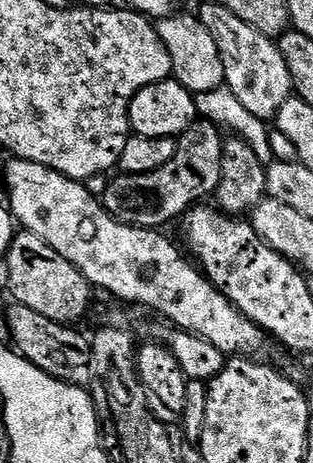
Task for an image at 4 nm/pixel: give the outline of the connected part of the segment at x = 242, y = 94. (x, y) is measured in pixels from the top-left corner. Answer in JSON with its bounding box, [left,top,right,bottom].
[207,20,294,121]

